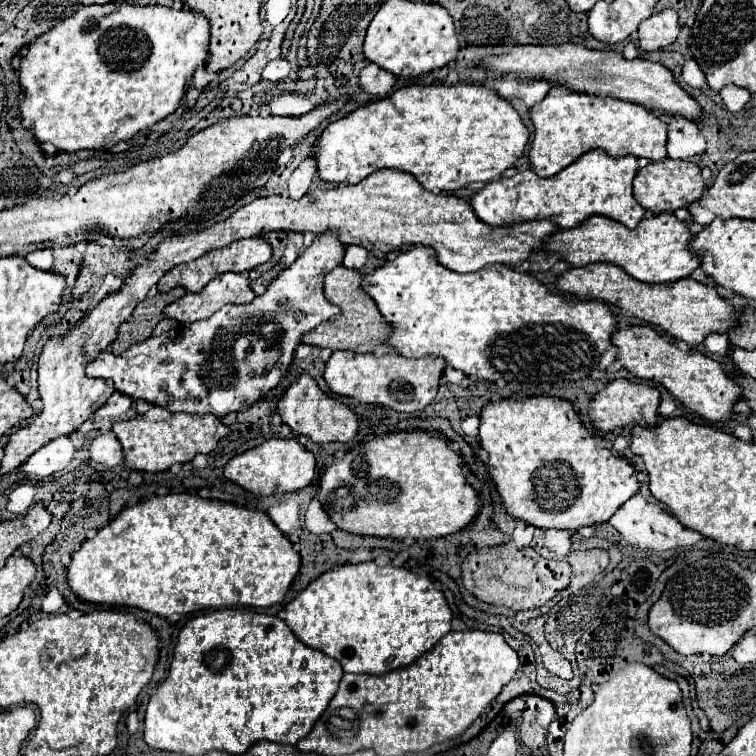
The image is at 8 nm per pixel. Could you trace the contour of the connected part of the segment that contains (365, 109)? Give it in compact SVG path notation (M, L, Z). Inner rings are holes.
M458 82L456 86L434 86L434 84L432 86L420 86L420 84L410 84L410 86L404 86L404 88L398 88L394 94L390 94L390 96L386 96L382 100L374 100L374 102L368 102L368 104L356 108L352 114L340 118L336 122L330 122L326 126L326 130L322 132L322 138L318 142L318 150L314 152L314 156L316 156L316 162L318 162L320 178L326 180L326 182L358 184L366 176L370 176L374 170L394 168L394 170L402 170L402 172L412 174L430 192L450 192L450 190L464 188L470 182L492 182L492 180L500 178L502 172L508 170L508 168L512 168L514 162L522 156L528 138L530 138L530 130L526 128L526 124L522 122L520 114L514 110L514 106L508 100L504 100L502 96L498 96L492 88L484 86L484 84L466 84L466 82Z

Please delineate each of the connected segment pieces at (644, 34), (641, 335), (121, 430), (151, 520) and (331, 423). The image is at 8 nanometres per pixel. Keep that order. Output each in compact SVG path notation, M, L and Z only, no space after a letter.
M662 10L646 18L638 28L638 42L644 52L660 50L670 46L680 32L678 14L674 10Z
M630 326L620 328L612 336L614 346L618 346L618 360L626 370L634 376L660 382L674 398L678 398L684 406L698 412L700 416L722 422L734 416L734 404L742 398L742 388L728 376L722 364L704 356L702 352L684 352L672 342L666 334L656 332L650 326Z
M152 406L146 414L134 416L124 422L116 422L112 426L112 432L118 436L122 450L124 450L124 462L132 470L144 470L144 472L160 472L168 470L176 462L188 462L198 452L208 454L216 448L218 440L228 434L228 426L224 426L216 416L212 414L170 414L168 410L162 410L160 406Z
M167 494L164 496L152 496L148 500L142 500L126 510L122 510L116 518L110 520L108 526L104 526L102 530L98 530L98 534L92 540L86 540L80 550L76 550L72 554L72 564L68 566L68 582L70 588L74 590L74 594L80 600L86 602L94 602L94 604L108 604L108 606L132 606L132 608L140 608L158 616L170 616L174 612L180 614L190 614L190 612L200 612L209 608L234 608L234 606L256 606L256 608L266 608L272 606L276 602L280 602L284 598L284 594L288 592L294 576L298 574L300 568L300 554L294 552L292 542L278 530L278 526L274 526L274 522L268 518L266 512L258 512L258 510L248 510L244 506L236 506L236 504L226 504L226 502L218 502L218 500L206 500L200 498L196 494Z
M302 374L280 398L278 414L292 428L292 432L304 434L314 442L350 442L358 434L356 414L346 404L324 394L308 374Z

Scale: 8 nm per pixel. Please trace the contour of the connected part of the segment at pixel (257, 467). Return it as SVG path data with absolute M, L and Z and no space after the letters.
M270 438L262 444L234 456L224 466L224 476L248 492L270 496L274 492L294 492L308 486L314 478L314 454L298 444L296 438Z

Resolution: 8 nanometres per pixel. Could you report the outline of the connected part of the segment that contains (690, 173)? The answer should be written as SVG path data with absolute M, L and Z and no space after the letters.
M660 160L650 162L648 166L640 168L634 178L634 198L646 206L646 210L658 212L674 212L676 208L688 208L694 200L698 200L704 192L704 182L700 176L700 168L696 162L688 160Z

